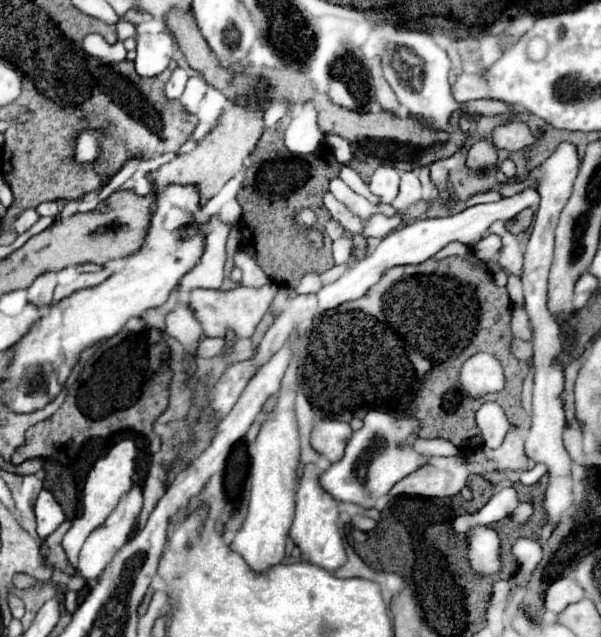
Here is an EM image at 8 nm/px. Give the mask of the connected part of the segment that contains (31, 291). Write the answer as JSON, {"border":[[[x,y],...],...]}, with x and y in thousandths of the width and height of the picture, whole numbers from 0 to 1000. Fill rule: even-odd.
{"border":[[[78,427],[78,430],[65,433],[65,436],[45,452],[48,474],[58,477],[62,484],[82,480],[82,477],[85,477],[85,468],[88,468],[92,446],[95,446],[95,433],[92,433],[88,427]]]}

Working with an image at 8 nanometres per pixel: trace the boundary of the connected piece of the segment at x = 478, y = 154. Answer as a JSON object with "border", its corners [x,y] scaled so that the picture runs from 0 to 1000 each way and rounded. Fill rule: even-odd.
{"border":[[[794,220],[784,229],[780,245],[777,245],[780,264],[797,264],[797,267],[810,270],[817,261],[824,261],[824,254],[827,254],[827,239],[810,220]]]}

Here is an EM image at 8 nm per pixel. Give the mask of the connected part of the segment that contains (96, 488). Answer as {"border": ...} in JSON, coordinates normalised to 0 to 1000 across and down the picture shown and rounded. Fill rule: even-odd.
{"border":[[[201,691],[195,694],[181,710],[155,728],[141,763],[138,763],[138,810],[121,813],[118,829],[111,832],[111,838],[105,841],[105,863],[115,873],[115,882],[125,889],[125,876],[131,873],[131,863],[145,845],[145,838],[151,838],[151,832],[158,832],[161,826],[168,826],[178,810],[191,801],[191,788],[198,788],[198,782],[221,763],[221,741],[225,741],[225,716],[228,716],[228,703],[221,691]]]}

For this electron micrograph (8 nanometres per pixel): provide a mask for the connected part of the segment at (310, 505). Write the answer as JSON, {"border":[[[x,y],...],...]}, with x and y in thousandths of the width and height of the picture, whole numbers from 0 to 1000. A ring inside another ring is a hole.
{"border":[[[511,732],[504,741],[504,750],[498,757],[494,782],[491,782],[491,813],[481,832],[484,848],[491,857],[501,863],[501,870],[511,876],[511,882],[541,892],[547,898],[557,898],[577,882],[574,870],[574,854],[564,838],[564,801],[561,801],[561,785],[554,785],[534,763],[531,763],[531,735],[527,732]]]}

